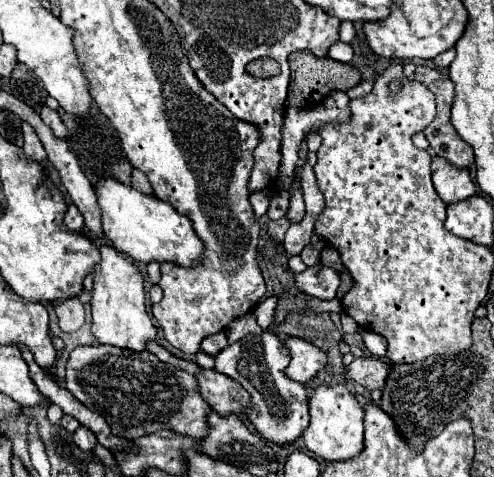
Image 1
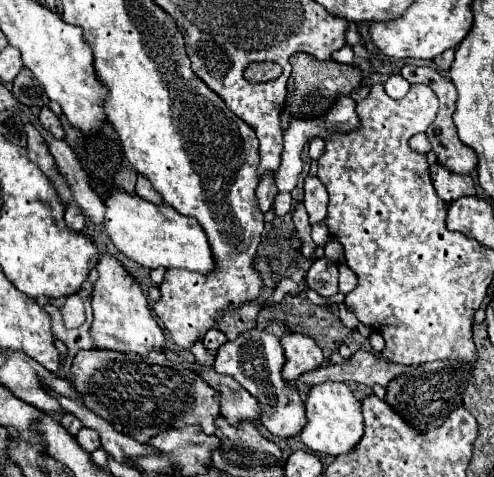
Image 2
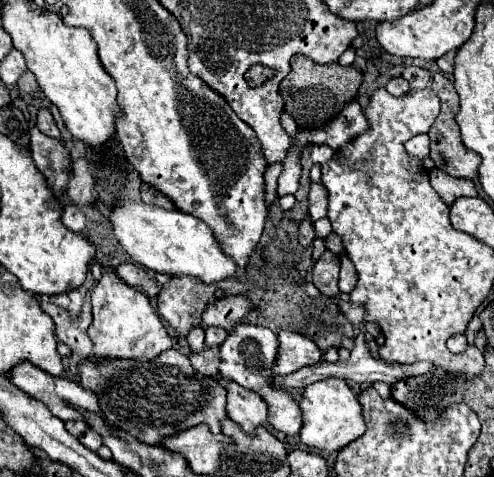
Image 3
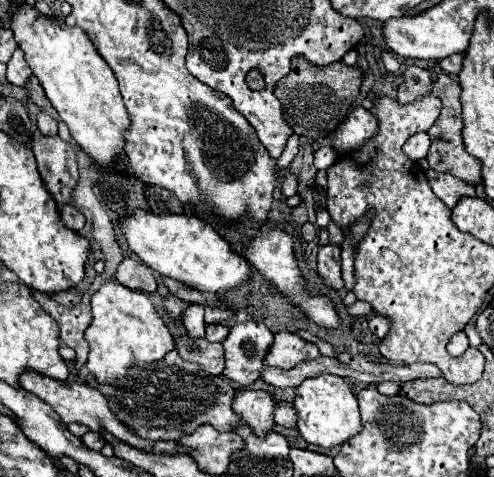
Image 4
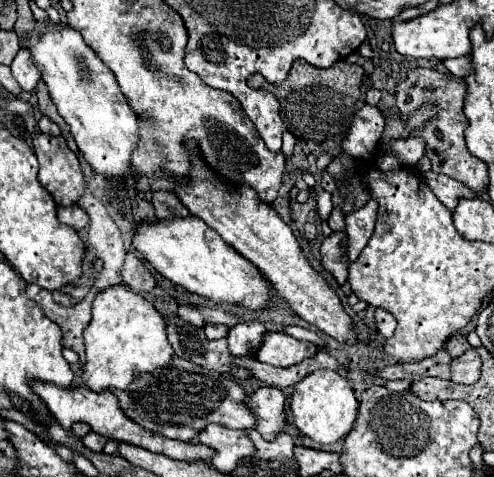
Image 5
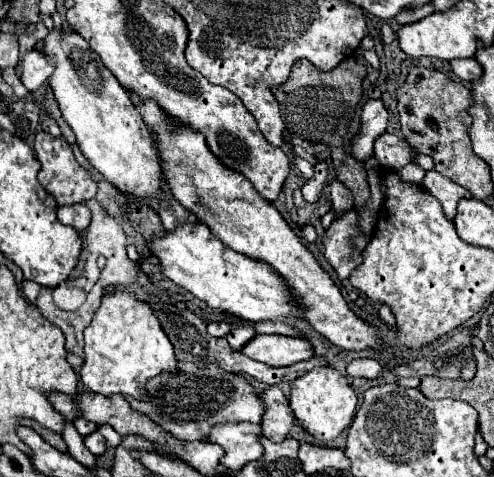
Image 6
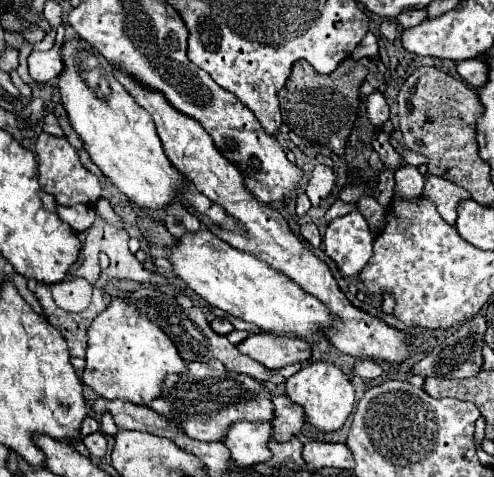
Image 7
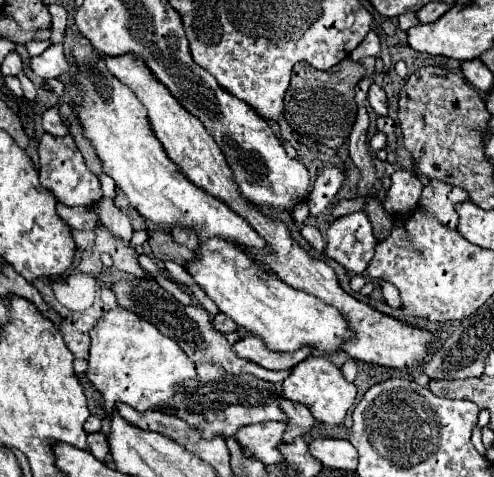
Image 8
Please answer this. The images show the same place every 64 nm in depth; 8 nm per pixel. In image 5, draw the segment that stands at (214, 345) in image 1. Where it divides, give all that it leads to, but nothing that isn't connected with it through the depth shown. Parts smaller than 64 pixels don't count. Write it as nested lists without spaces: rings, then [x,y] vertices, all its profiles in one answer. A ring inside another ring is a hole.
[[[206,324],[204,332],[206,332],[206,338],[208,338],[208,340],[218,340],[218,338],[226,338],[226,336],[228,336],[228,326]]]

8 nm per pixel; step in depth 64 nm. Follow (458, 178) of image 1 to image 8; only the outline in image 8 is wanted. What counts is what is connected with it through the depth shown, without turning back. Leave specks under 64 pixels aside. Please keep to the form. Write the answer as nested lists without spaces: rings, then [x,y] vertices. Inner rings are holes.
[[[430,180],[422,190],[420,206],[428,208],[428,212],[432,212],[444,226],[456,228],[458,214],[456,214],[454,206],[464,200],[468,200],[468,196],[462,188],[456,188],[452,184],[440,182],[440,180],[438,182]]]

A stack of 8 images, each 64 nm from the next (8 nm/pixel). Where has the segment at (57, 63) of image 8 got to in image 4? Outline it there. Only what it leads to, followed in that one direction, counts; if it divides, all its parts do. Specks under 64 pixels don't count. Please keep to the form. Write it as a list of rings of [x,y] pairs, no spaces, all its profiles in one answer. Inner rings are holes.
[[[16,50],[10,58],[10,62],[6,64],[6,80],[14,86],[24,86],[26,80],[32,76],[32,70],[30,66],[26,64],[22,50]]]

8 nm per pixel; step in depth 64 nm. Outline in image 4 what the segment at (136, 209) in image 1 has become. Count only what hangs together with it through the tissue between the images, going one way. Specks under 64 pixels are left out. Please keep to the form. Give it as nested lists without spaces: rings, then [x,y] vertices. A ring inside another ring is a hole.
[[[134,210],[120,218],[120,230],[128,242],[128,248],[152,270],[162,276],[170,276],[190,288],[206,292],[228,292],[248,282],[248,262],[234,254],[228,242],[208,224],[194,214],[154,214],[146,210]]]

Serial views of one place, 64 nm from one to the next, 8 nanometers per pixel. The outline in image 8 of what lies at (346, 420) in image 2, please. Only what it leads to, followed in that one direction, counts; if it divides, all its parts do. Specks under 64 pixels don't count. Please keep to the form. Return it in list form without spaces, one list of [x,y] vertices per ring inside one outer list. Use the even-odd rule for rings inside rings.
[[[310,356],[304,362],[300,362],[298,366],[294,366],[292,374],[284,380],[282,390],[284,390],[284,398],[308,406],[312,416],[318,422],[328,424],[328,426],[340,426],[344,422],[348,410],[356,402],[356,386],[352,382],[348,382],[342,376],[340,368],[336,368],[330,360],[316,358],[316,356]]]

